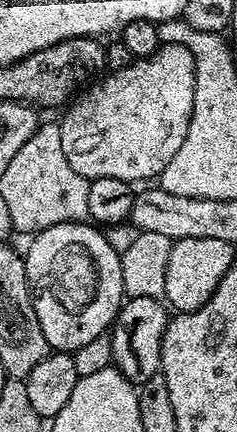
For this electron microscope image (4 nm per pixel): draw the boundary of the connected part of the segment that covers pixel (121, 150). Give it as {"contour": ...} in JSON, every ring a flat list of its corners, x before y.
{"contour":[[176,43,161,45,152,56,135,58,128,68,120,68,99,77,69,103,70,111,60,118,60,144,64,144,64,156,68,156,68,164,72,164,80,176,91,180,115,178,131,184,142,184,138,182,145,178,157,179,169,167,169,162,188,136,193,112,193,90,192,52]]}

